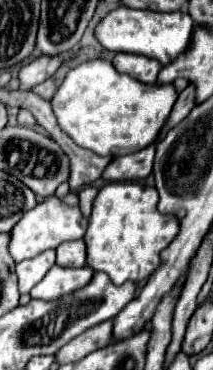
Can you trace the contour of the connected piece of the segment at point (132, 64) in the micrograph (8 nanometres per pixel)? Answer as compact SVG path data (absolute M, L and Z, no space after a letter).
M117 53L113 59L113 67L119 73L125 73L141 83L155 83L157 73L161 71L161 63L157 59L135 55L135 53Z

